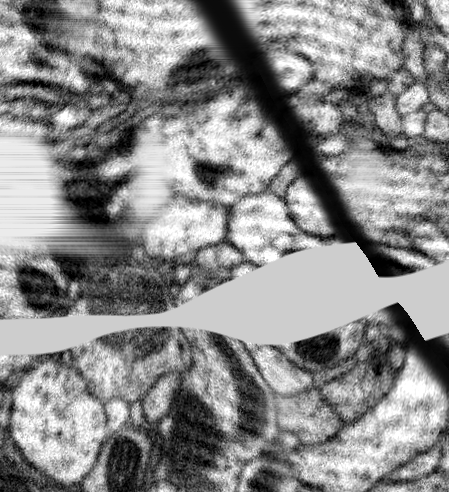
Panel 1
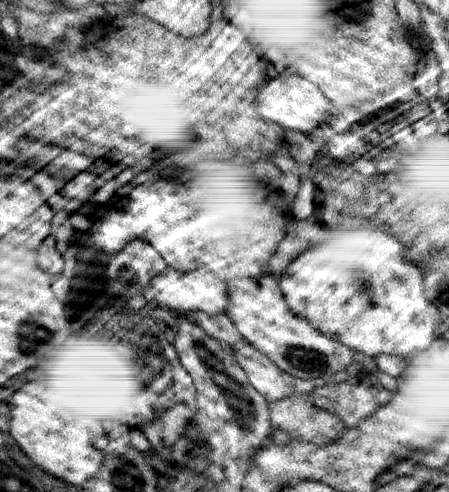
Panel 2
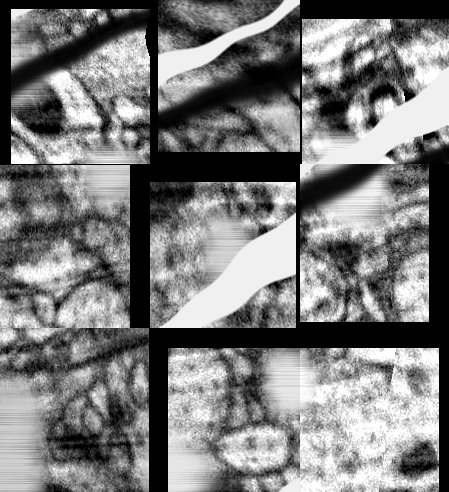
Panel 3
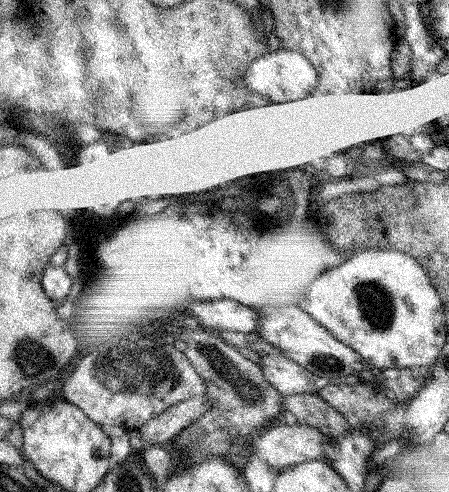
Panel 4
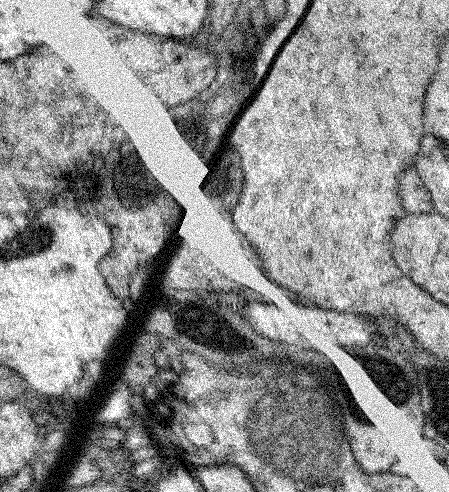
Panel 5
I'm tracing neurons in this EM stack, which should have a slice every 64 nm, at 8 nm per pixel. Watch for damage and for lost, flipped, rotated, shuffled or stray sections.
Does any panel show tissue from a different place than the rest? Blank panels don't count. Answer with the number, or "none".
5

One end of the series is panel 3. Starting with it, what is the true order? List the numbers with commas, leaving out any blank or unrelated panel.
3, 4, 2, 1

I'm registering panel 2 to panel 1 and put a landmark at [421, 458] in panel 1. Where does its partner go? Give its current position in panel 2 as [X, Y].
[430, 454]

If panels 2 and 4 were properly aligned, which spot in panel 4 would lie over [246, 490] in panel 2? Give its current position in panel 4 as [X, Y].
[256, 472]

